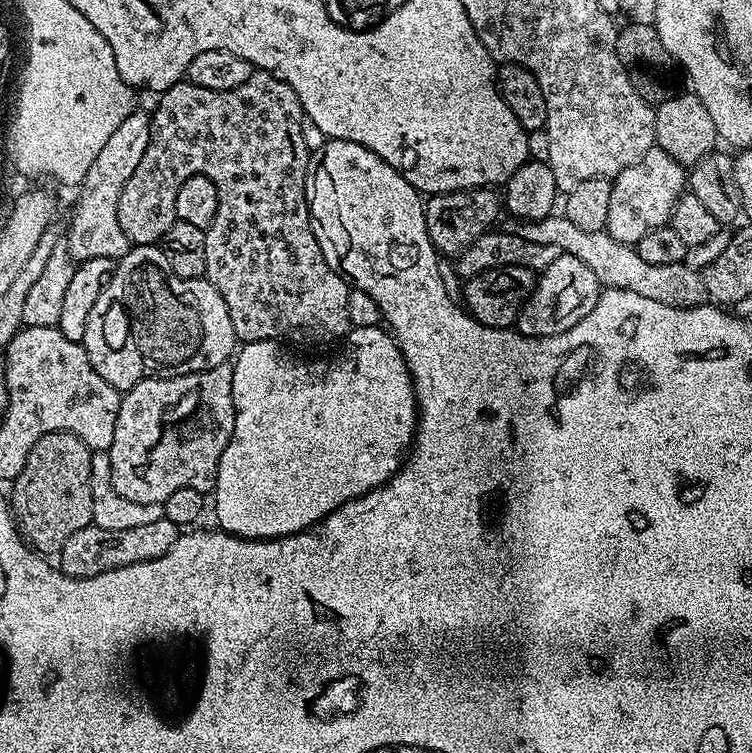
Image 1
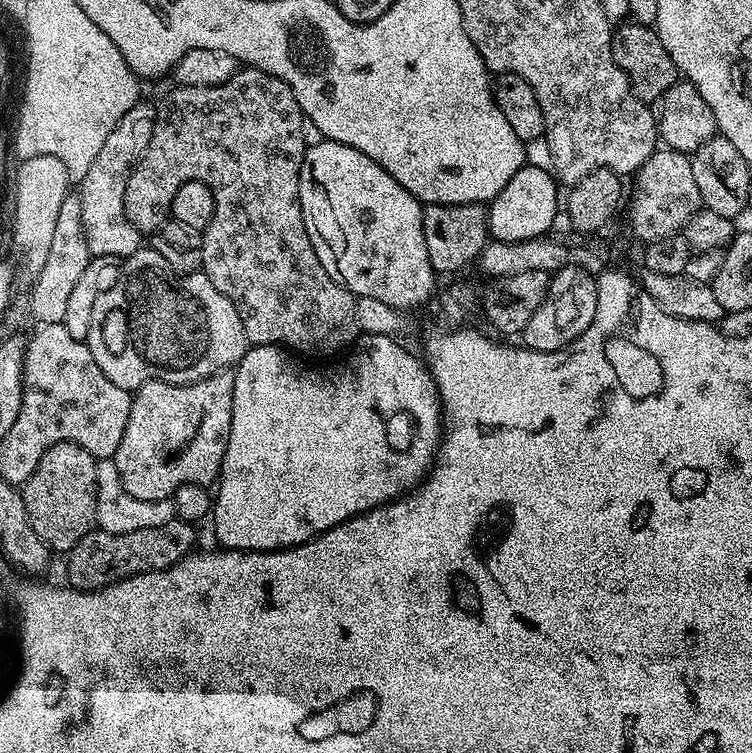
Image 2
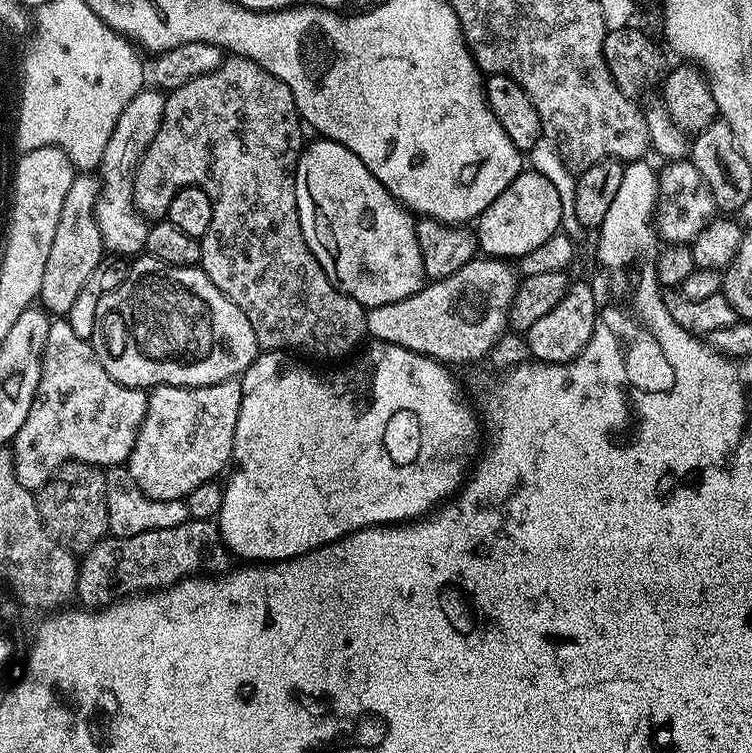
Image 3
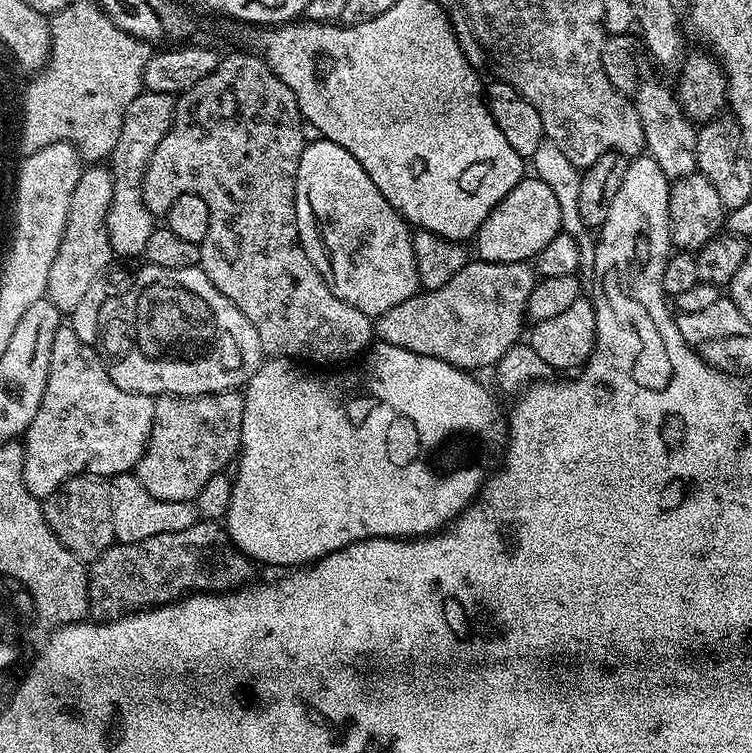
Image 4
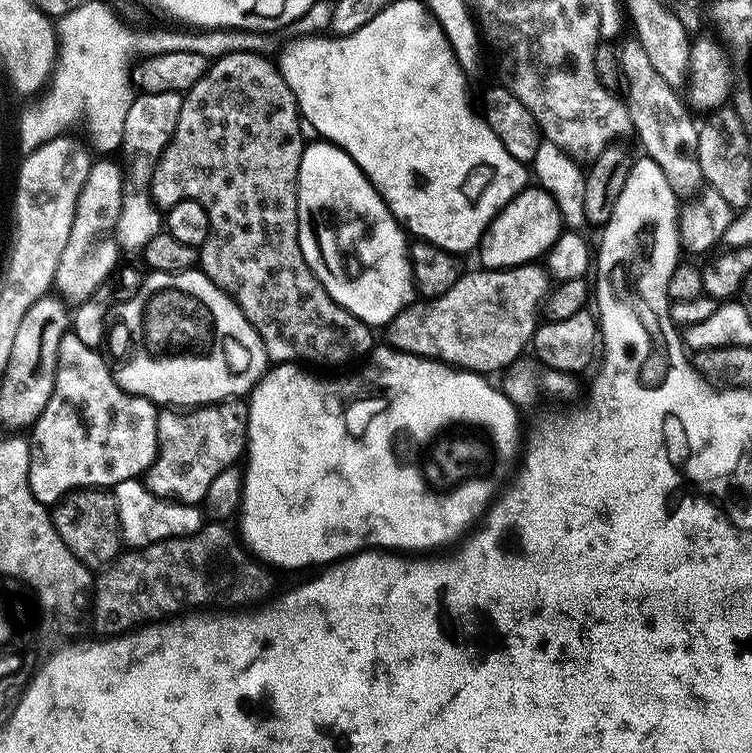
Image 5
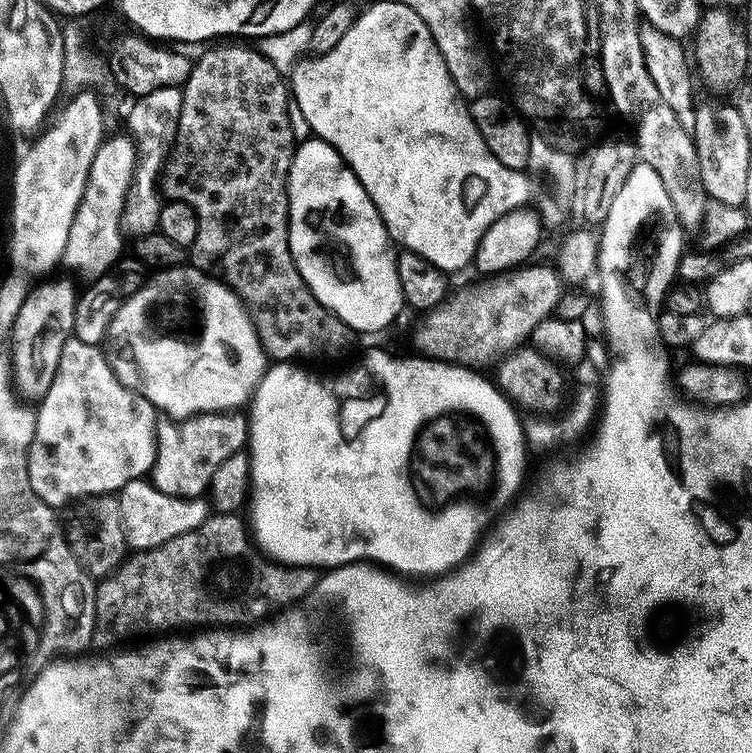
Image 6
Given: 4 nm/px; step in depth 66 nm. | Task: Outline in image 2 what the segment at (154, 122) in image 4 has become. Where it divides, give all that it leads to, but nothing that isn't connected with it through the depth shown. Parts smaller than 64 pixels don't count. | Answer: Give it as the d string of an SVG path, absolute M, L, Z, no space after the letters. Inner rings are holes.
M139 102L118 119L114 130L107 135L102 150L96 155L86 176L78 181L78 195L82 202L82 226L88 249L93 256L118 256L127 258L142 247L142 233L126 218L126 182L137 162L146 154L154 134L157 105Z

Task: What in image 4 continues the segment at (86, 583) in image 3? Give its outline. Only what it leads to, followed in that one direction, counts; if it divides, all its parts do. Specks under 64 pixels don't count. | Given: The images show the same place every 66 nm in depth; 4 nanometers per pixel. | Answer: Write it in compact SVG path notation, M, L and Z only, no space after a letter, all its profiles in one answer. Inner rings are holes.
M200 520L186 530L154 534L142 542L117 542L88 568L88 611L96 622L117 620L129 610L171 604L193 592L243 588L253 579L252 567L253 561L233 545L225 529L210 520Z

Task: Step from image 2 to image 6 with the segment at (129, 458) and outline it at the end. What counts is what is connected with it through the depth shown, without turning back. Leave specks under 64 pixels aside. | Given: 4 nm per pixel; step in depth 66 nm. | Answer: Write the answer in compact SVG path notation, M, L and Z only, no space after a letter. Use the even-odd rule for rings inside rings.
M240 410L204 412L201 416L187 416L184 420L157 419L156 461L152 463L150 482L162 494L187 500L203 497L211 489L218 466L222 466L230 454L245 451L249 440L250 420Z

